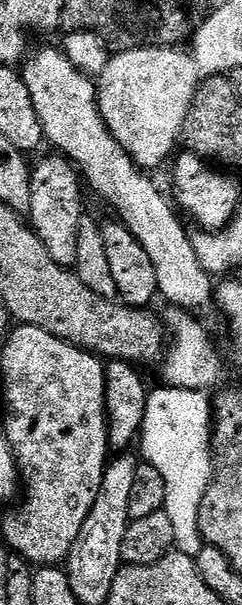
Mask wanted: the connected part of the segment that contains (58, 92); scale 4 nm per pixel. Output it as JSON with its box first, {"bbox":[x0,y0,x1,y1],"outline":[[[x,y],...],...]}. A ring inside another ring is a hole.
{"bbox":[23,50,215,312],"outline":[[[37,50],[24,59],[23,77],[27,84],[27,92],[31,92],[31,101],[35,104],[35,112],[39,112],[39,120],[43,124],[45,142],[53,145],[54,151],[60,152],[77,167],[82,179],[102,198],[110,202],[119,213],[119,221],[126,226],[143,244],[143,252],[151,264],[155,264],[155,280],[160,297],[166,298],[170,307],[186,312],[198,312],[205,310],[215,302],[215,282],[209,273],[199,264],[199,258],[193,248],[190,233],[185,232],[180,220],[173,215],[174,207],[170,199],[161,195],[161,190],[152,182],[150,175],[142,170],[140,166],[133,163],[133,158],[121,147],[111,136],[103,116],[99,112],[97,103],[97,87],[94,79],[88,78],[83,72],[79,72],[67,56],[60,50]]]}

